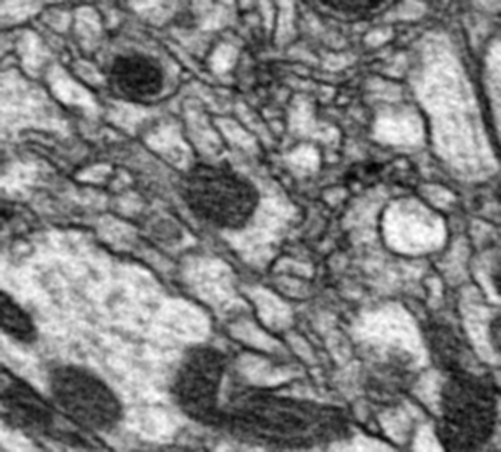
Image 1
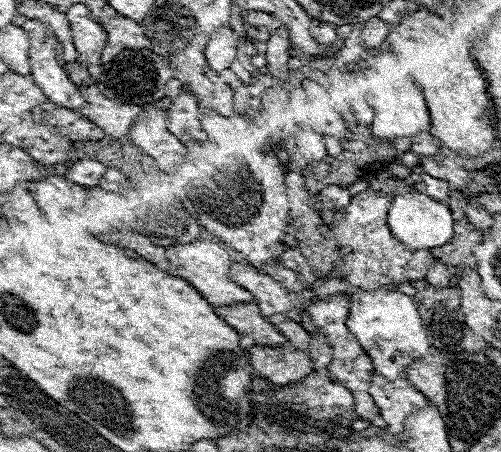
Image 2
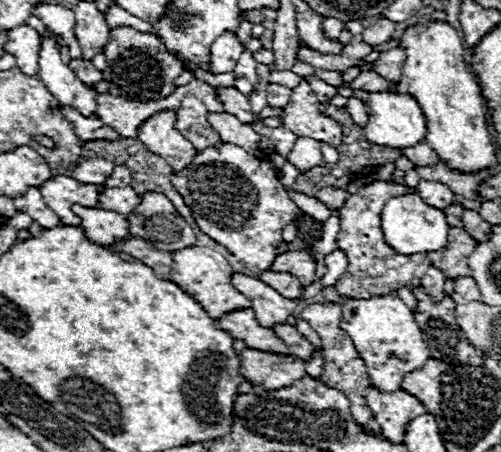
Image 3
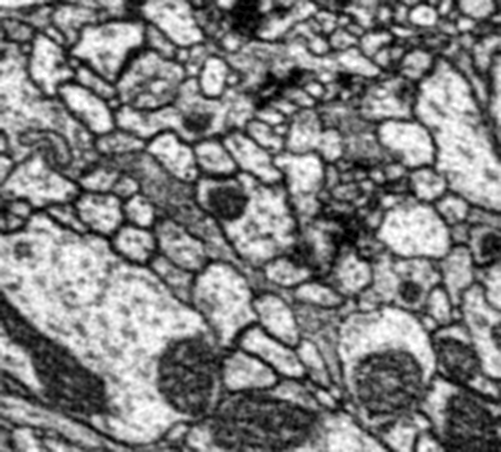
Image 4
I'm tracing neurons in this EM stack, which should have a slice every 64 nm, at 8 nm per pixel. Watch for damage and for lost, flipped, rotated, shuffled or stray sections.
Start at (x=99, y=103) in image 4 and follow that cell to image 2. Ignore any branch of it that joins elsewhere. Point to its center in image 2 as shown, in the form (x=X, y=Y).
(x=42, y=59)

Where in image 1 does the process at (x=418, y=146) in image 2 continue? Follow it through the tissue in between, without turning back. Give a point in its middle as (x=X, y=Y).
(x=426, y=164)

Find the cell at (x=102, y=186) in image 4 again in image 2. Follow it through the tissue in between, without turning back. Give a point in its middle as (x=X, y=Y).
(x=85, y=171)

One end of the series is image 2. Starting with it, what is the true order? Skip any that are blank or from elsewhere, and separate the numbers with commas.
2, 3, 1, 4

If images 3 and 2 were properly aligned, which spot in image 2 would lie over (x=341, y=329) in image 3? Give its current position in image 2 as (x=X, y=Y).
(x=347, y=326)

